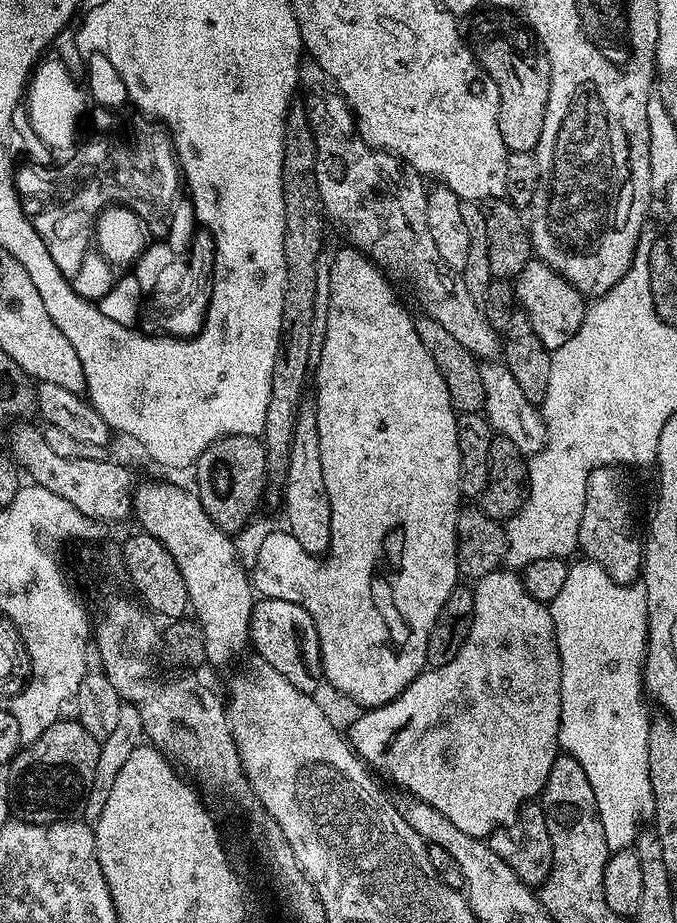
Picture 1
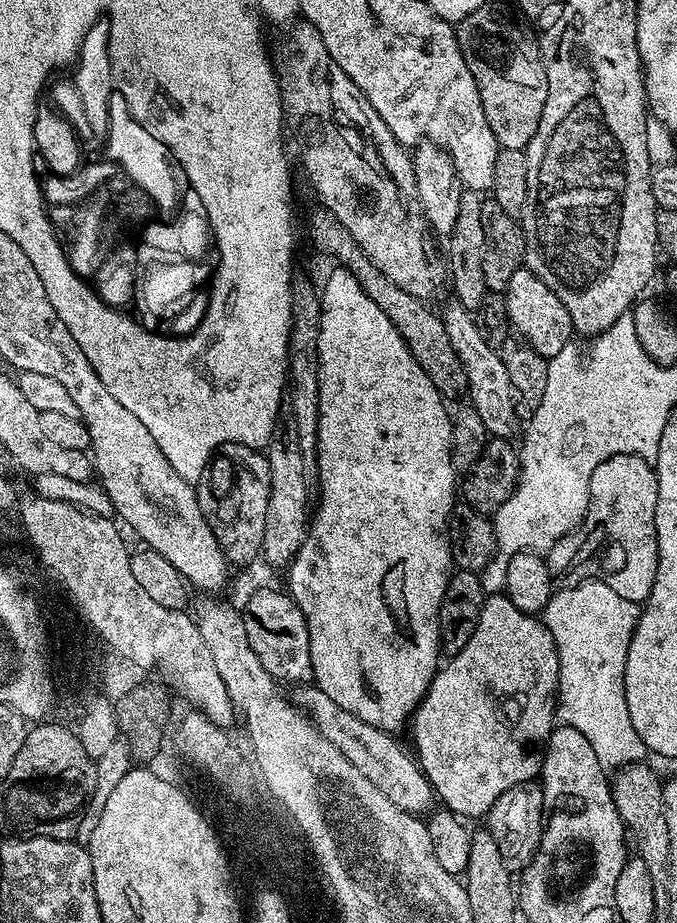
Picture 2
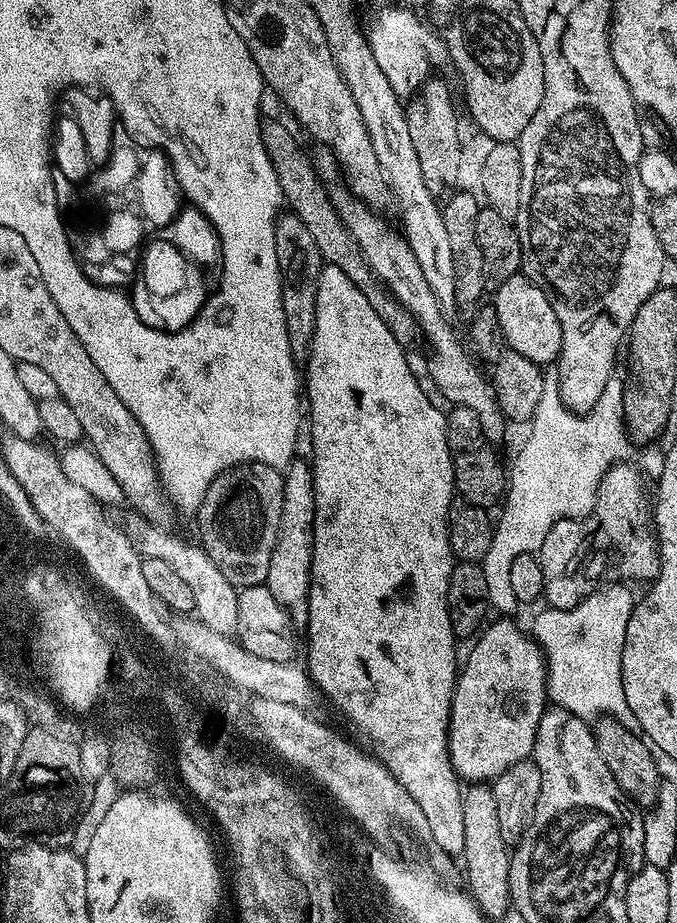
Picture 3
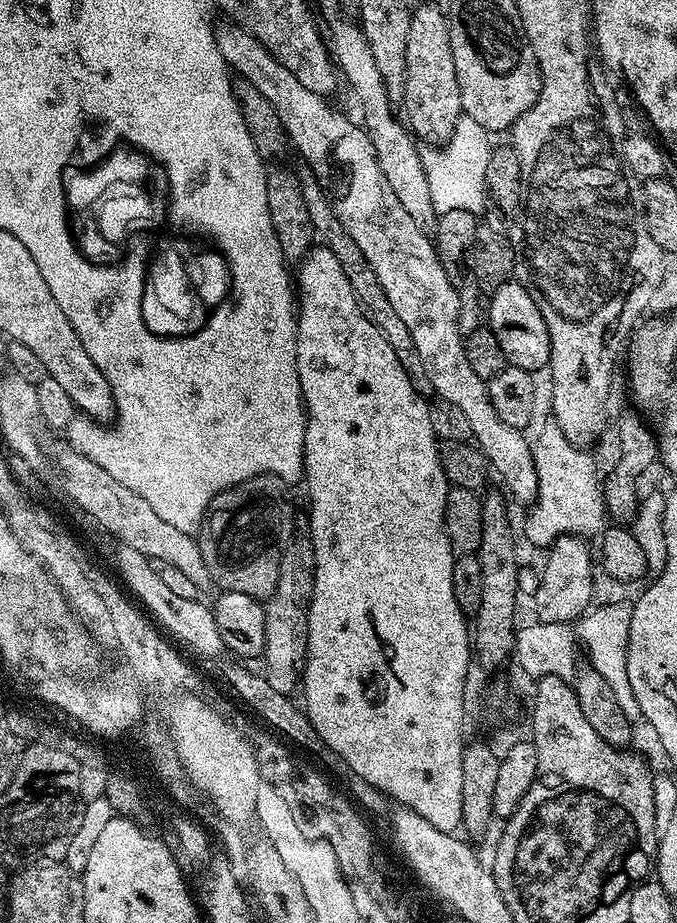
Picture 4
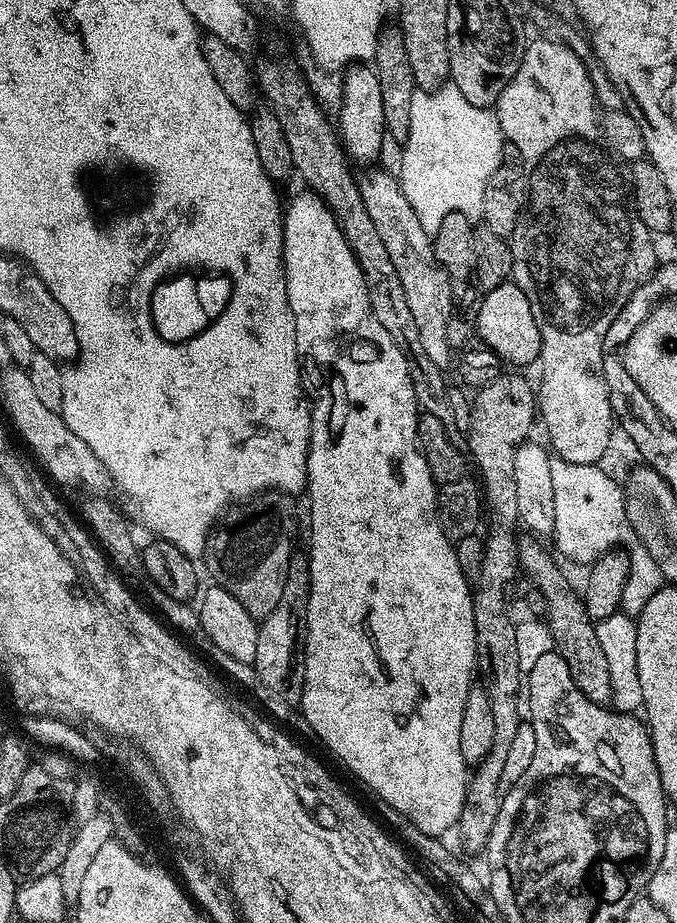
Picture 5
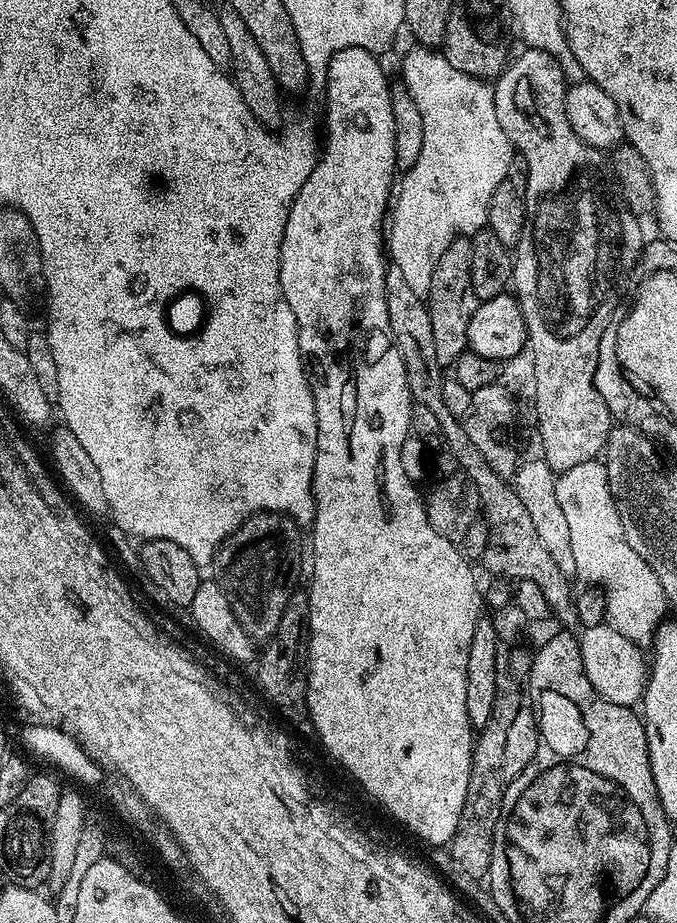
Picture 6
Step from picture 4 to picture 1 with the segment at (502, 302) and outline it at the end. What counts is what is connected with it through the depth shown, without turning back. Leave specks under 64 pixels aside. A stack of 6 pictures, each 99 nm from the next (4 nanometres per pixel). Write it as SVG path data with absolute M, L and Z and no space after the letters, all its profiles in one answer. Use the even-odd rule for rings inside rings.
M535 258L529 260L514 277L514 287L517 305L530 318L530 326L534 326L534 334L542 338L544 348L551 350L562 346L565 342L570 342L574 334L578 334L578 326L582 326L586 298L550 266Z

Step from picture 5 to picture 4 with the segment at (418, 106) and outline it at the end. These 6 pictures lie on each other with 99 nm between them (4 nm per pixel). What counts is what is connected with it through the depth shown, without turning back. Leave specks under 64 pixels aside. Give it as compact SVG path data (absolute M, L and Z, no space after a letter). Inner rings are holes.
M461 115L454 126L454 134L442 146L420 148L422 166L426 170L426 183L430 188L430 202L439 214L446 210L470 210L477 214L486 208L484 183L486 166L492 156L493 145L488 145L490 134L469 116Z

